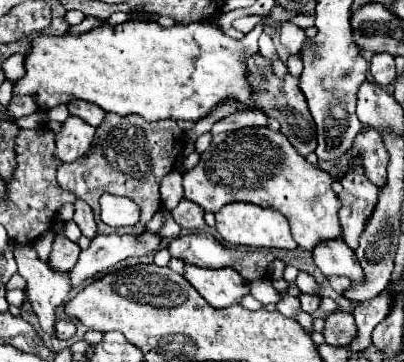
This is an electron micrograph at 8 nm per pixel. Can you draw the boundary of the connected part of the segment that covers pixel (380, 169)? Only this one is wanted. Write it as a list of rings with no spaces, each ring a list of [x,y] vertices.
[[[364,128],[354,138],[352,150],[348,154],[344,154],[344,158],[340,162],[336,162],[336,166],[328,166],[328,162],[318,162],[318,166],[322,170],[326,170],[328,174],[340,178],[350,168],[354,156],[362,156],[364,174],[370,178],[370,182],[374,182],[376,186],[384,186],[386,166],[388,166],[388,152],[384,148],[380,132],[374,130],[374,128]]]

